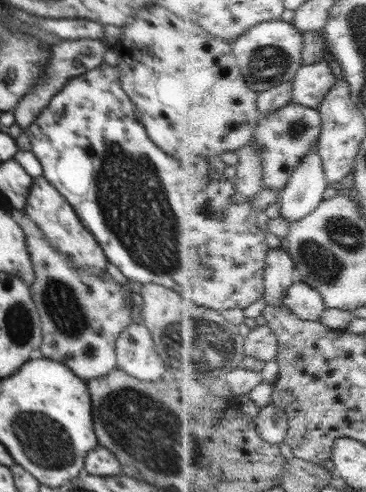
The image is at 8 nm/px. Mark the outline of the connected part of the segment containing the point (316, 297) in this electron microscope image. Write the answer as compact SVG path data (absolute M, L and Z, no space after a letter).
M307 282L295 283L284 303L297 315L308 320L321 320L328 308L324 295Z

